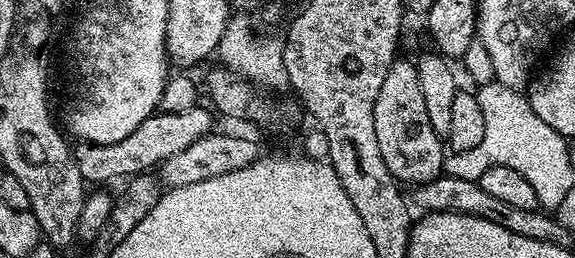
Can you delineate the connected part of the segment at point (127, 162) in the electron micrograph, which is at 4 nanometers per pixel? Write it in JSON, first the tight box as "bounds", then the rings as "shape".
{"bounds":[74,104,213,184],"shape":[[[197,104],[192,108],[187,108],[184,112],[156,112],[151,117],[142,120],[130,136],[114,144],[86,142],[77,145],[74,150],[76,163],[85,183],[108,184],[104,182],[112,182],[115,178],[124,180],[129,176],[151,171],[159,167],[160,163],[165,162],[170,156],[174,156],[174,152],[182,152],[182,148],[194,144],[194,140],[200,140],[202,136],[213,133],[213,111],[207,105],[205,106]]]}

